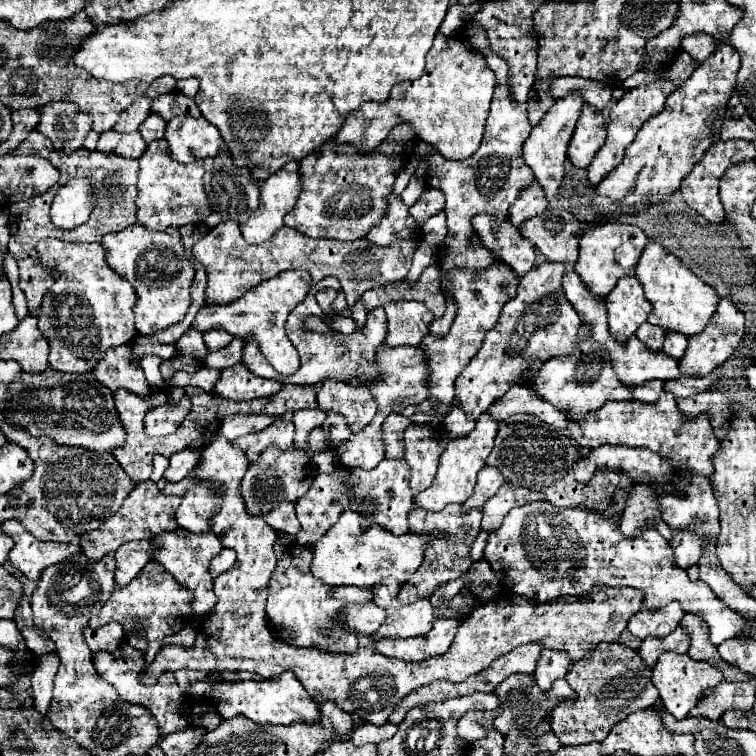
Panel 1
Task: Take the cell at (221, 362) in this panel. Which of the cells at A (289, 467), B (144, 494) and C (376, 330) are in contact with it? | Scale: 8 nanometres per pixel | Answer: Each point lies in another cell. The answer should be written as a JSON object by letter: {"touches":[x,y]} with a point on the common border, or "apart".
{"A":"apart","B":"apart","C":{"touches":[242,350]}}

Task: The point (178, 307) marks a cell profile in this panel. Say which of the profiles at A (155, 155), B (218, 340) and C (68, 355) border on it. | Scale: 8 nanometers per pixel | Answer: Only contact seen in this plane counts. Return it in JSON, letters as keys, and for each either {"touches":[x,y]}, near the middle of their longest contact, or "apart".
{"A":{"touches":[155,230]},"B":"apart","C":{"touches":[128,283]}}

